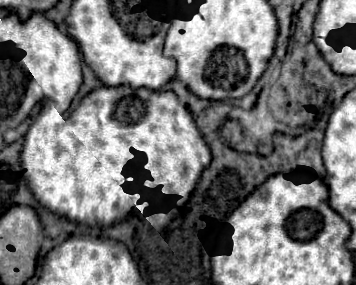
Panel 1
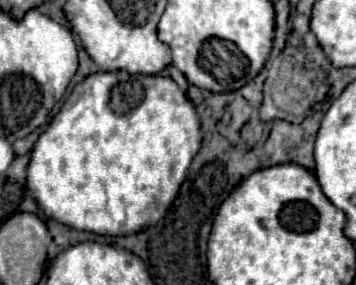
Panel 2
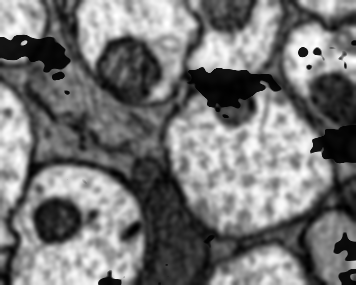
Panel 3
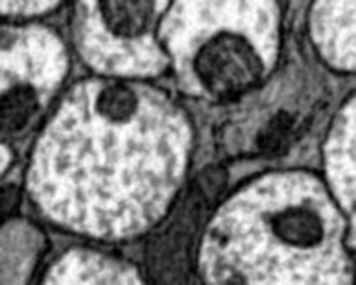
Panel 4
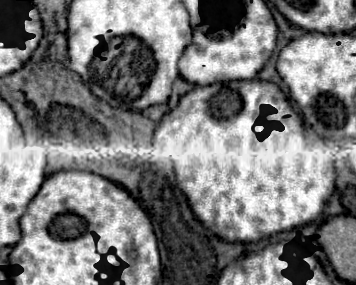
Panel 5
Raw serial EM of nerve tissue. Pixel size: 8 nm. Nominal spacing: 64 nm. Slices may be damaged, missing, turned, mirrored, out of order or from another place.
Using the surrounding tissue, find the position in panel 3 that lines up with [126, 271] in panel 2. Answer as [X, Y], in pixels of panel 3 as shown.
[228, 274]

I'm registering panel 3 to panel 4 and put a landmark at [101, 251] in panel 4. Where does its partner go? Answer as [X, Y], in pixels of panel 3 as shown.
[251, 250]

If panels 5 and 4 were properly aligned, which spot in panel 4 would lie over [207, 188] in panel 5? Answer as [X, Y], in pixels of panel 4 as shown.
[153, 193]

